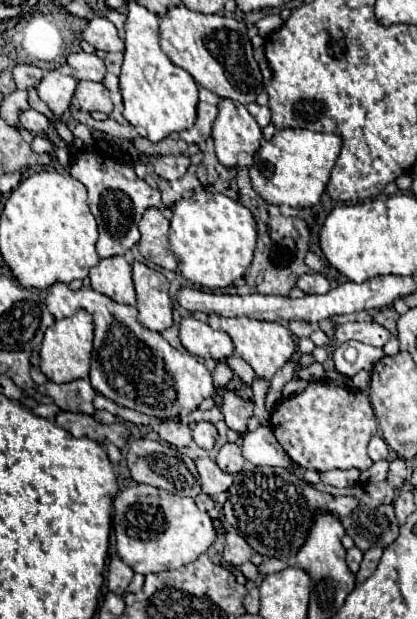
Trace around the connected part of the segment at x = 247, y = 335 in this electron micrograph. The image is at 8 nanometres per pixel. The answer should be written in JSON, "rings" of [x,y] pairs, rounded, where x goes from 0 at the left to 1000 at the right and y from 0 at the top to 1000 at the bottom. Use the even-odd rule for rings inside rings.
{"rings":[[[504,509],[499,515],[499,525],[508,532],[528,532],[528,535],[542,535],[552,544],[556,544],[556,554],[561,554],[561,570],[576,574],[604,596],[619,609],[633,609],[633,612],[652,612],[657,603],[700,577],[705,564],[710,564],[710,554],[705,554],[705,544],[695,538],[695,532],[676,522],[652,522],[652,519],[614,519],[614,515],[595,515],[595,512],[528,512],[528,509]]]}

